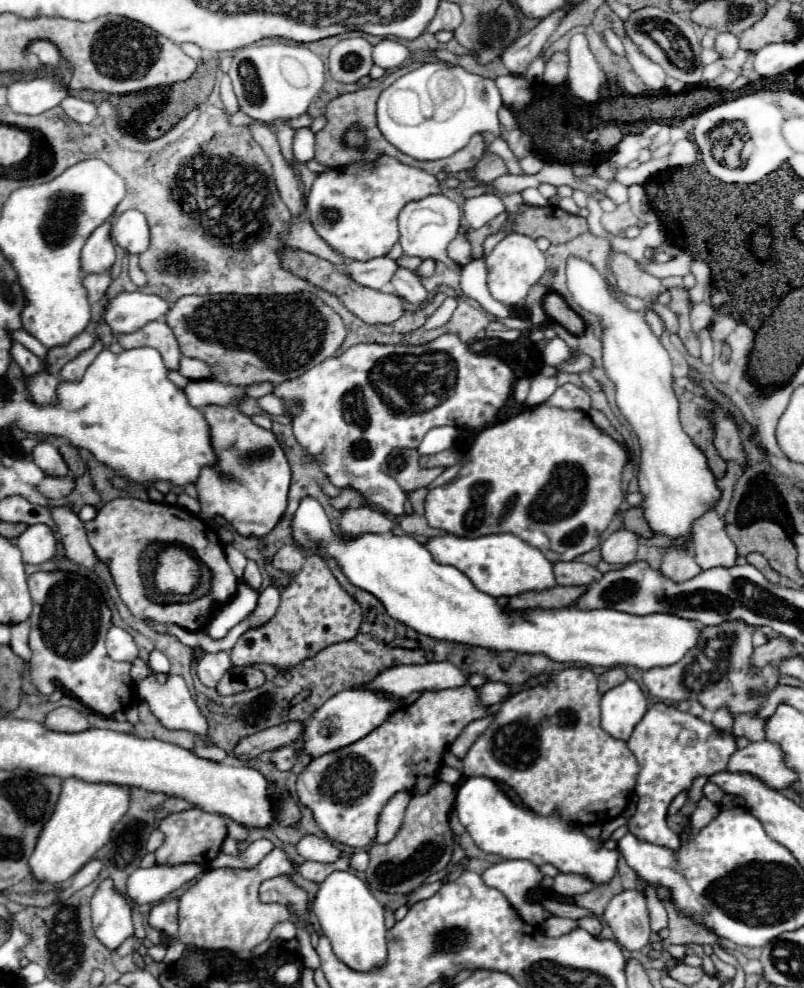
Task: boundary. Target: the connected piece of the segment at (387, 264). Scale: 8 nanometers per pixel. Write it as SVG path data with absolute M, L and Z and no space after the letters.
M377 257L373 261L347 261L345 273L349 273L351 281L357 281L361 287L369 289L383 289L385 283L393 277L399 265L389 257Z

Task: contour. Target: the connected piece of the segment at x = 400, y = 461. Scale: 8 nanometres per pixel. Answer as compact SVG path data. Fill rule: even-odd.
M397 449L391 457L387 457L385 473L393 475L395 481L401 485L401 489L415 491L423 485L429 485L437 473L425 471L419 467L419 453L415 449Z

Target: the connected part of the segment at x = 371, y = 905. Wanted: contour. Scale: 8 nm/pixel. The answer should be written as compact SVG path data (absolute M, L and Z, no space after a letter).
M335 871L321 885L313 901L313 913L317 915L325 937L329 937L333 953L353 971L381 969L387 961L387 939L383 923L383 907L373 897L369 885L355 877L351 871Z

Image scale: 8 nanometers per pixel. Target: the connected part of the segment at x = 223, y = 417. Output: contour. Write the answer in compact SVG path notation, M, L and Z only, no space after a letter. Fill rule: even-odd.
M205 405L201 413L205 413L205 421L209 421L217 469L207 465L195 481L201 503L199 515L203 519L223 515L239 535L265 537L283 517L291 485L291 469L277 437L273 431L255 425L251 417L243 415L233 405ZM221 473L229 473L229 477L221 477Z

